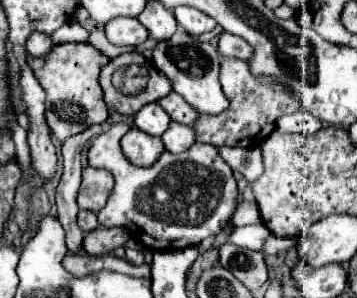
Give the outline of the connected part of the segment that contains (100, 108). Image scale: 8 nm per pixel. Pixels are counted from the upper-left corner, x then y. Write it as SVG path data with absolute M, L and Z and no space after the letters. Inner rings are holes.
M61 43L61 45L55 45L41 59L29 57L29 67L33 67L33 73L37 75L41 87L47 93L45 117L53 131L53 137L59 143L107 119L107 107L101 95L101 87L97 83L99 73L103 65L107 63L109 59L89 43Z

